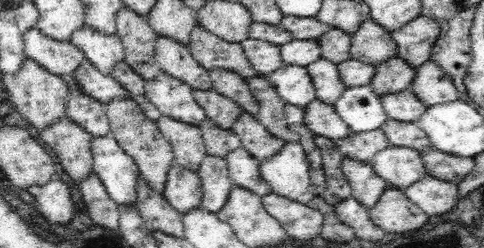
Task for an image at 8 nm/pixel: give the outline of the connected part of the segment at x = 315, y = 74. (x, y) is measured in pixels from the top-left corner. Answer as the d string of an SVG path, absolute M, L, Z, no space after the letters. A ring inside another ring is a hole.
M320 58L307 66L308 73L315 86L315 96L322 103L333 104L340 99L347 88L339 76L339 68L335 62Z

